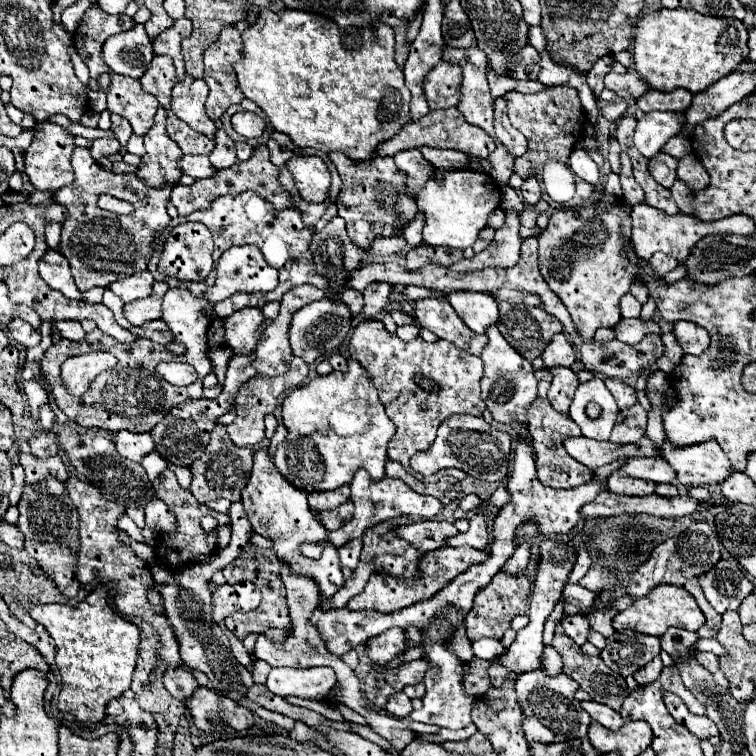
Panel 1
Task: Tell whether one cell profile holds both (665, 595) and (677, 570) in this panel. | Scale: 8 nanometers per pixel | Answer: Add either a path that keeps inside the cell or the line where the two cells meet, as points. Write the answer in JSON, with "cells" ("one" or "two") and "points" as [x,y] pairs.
{"cells":"two","points":[[633,601],[647,596],[652,588],[660,584],[669,584],[686,589],[694,596],[705,616],[705,624],[698,630],[698,633]]}

